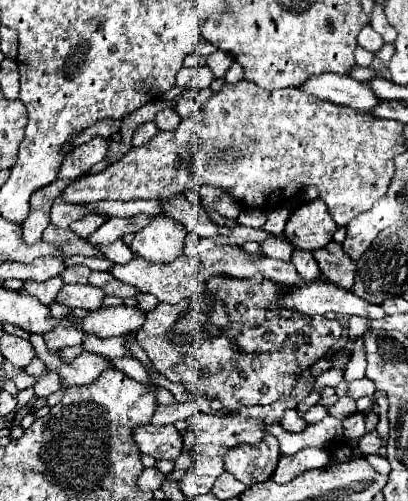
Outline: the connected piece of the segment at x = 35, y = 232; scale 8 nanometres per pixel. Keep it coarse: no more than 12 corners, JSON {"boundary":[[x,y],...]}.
{"boundary":[[54,181],[30,199],[26,243],[38,243],[48,227],[50,207],[72,181]]}

